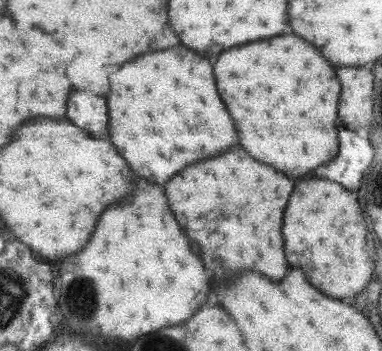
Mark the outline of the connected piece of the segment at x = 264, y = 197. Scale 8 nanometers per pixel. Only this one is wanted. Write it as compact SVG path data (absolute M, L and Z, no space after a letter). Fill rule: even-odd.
M233 147L177 173L165 183L165 197L175 221L199 245L205 269L211 273L219 271L221 277L235 277L241 271L253 269L271 281L279 281L289 271L283 257L281 215L291 189L293 183L285 175ZM211 259L219 259L221 269Z

